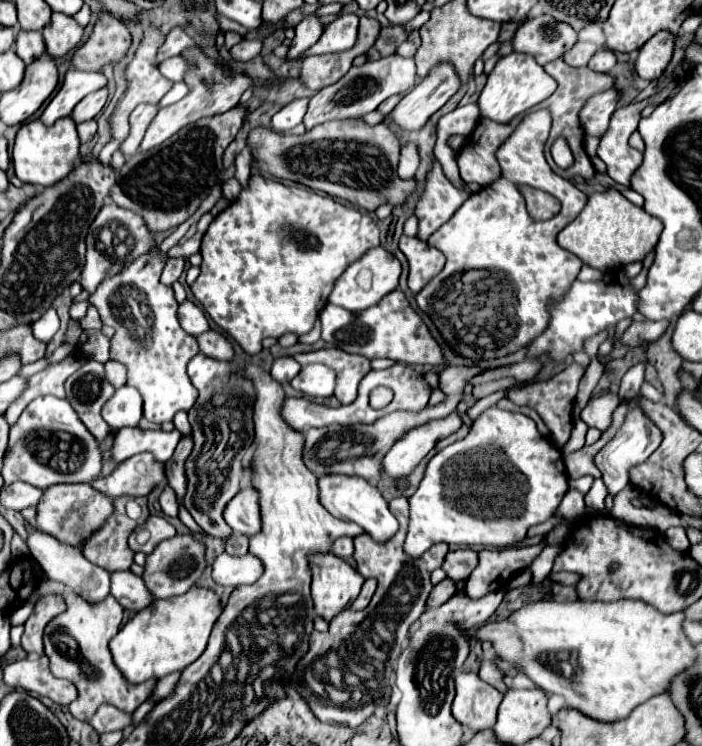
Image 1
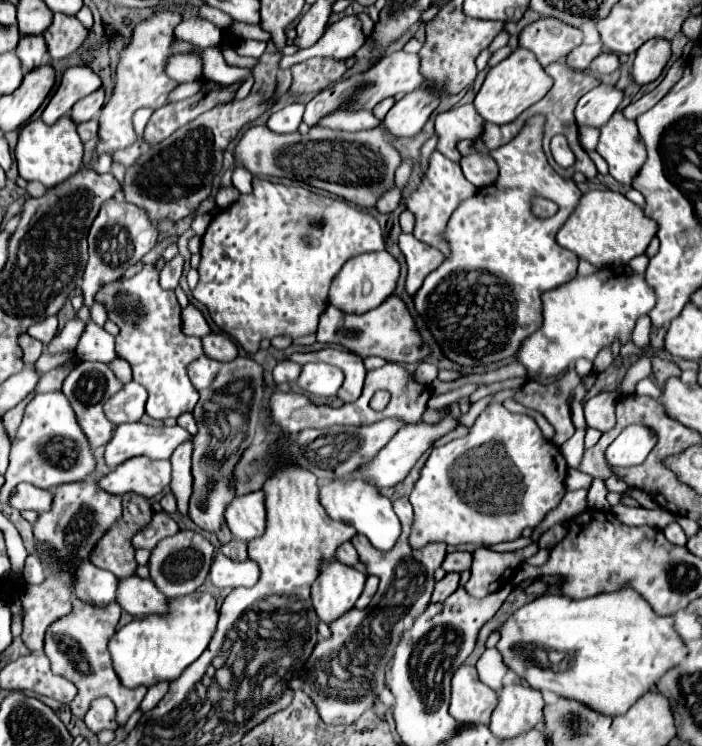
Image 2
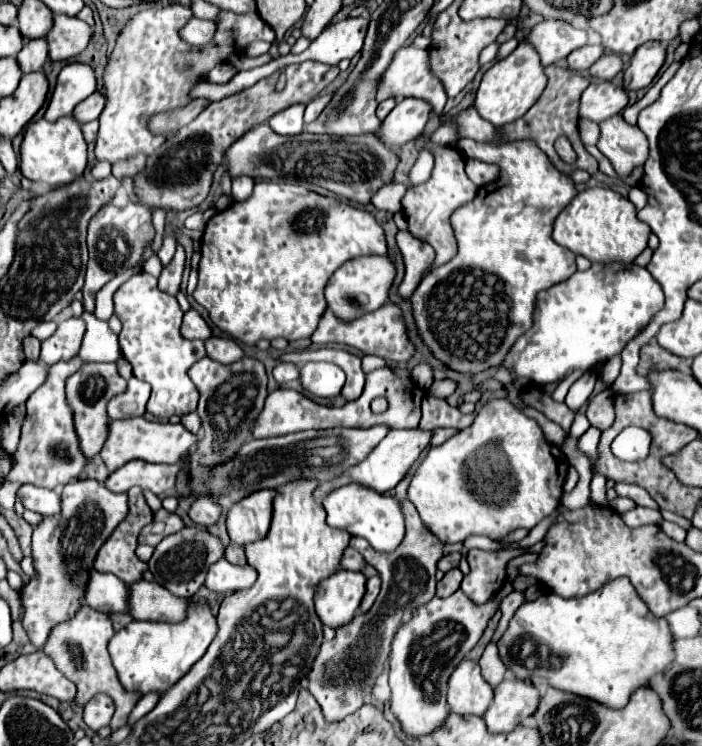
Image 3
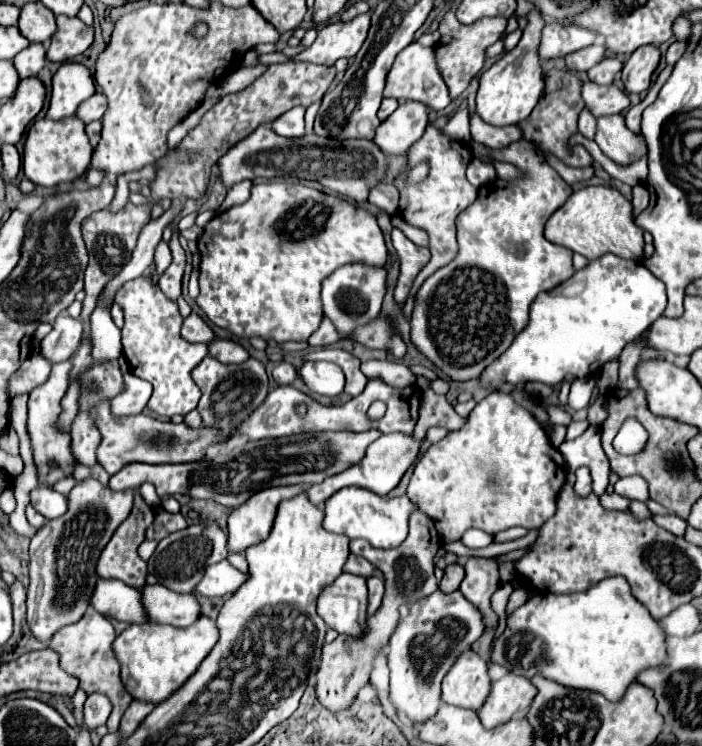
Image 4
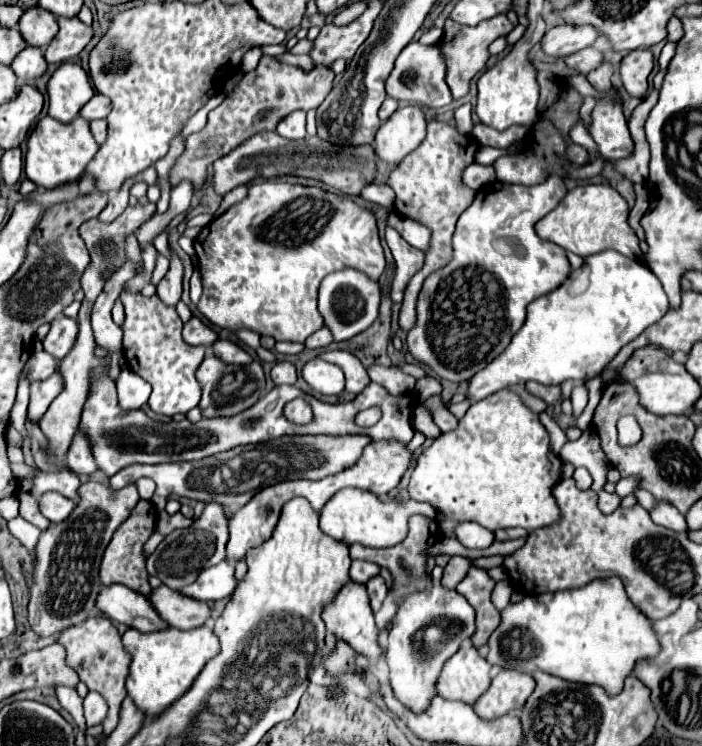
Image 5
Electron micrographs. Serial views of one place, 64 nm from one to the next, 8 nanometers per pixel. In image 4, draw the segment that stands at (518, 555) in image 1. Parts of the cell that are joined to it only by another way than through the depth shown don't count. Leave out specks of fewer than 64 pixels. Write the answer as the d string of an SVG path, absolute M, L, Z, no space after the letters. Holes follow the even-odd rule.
M468 558L464 564L466 568L466 578L460 584L460 592L464 594L466 600L470 600L480 614L484 616L484 628L486 630L496 630L498 628L498 618L494 610L490 608L490 596L498 588L498 564L494 558Z

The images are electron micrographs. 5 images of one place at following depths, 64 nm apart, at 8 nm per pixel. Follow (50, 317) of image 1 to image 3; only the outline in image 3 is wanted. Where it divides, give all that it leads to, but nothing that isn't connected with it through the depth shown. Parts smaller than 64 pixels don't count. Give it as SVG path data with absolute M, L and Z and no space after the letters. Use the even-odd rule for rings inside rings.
M44 322L32 330L32 336L36 336L38 340L46 340L48 336L52 336L54 330L56 330L56 322Z

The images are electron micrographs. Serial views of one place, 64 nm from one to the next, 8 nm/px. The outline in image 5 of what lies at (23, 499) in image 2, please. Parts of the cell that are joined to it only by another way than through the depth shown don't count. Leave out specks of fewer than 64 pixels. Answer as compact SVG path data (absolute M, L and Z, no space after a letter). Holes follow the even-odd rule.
M46 492L40 498L40 510L42 510L42 514L50 522L62 522L62 520L66 520L72 514L74 506L76 506L74 500L68 500L66 496L62 496L58 492Z

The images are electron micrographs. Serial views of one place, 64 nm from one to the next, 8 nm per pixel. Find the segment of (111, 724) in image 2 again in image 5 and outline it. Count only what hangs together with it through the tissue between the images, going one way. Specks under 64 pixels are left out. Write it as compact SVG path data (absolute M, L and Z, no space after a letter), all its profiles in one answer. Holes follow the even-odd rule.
M88 692L84 698L84 718L86 718L88 728L100 724L104 720L106 712L108 712L108 706L106 706L104 698L98 692Z

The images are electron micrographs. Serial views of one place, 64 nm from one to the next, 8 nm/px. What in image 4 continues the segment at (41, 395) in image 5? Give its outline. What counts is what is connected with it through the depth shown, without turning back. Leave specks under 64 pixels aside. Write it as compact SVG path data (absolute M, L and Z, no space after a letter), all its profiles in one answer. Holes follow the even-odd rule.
M60 362L52 366L50 378L34 388L30 392L28 400L28 432L32 436L32 448L34 448L34 460L38 466L38 480L60 480L60 476L70 476L72 468L72 452L68 452L70 436L56 436L52 432L52 420L56 420L56 412L60 412L60 396L64 396L64 390L68 388L68 362ZM50 462L58 464L58 468L48 468Z

